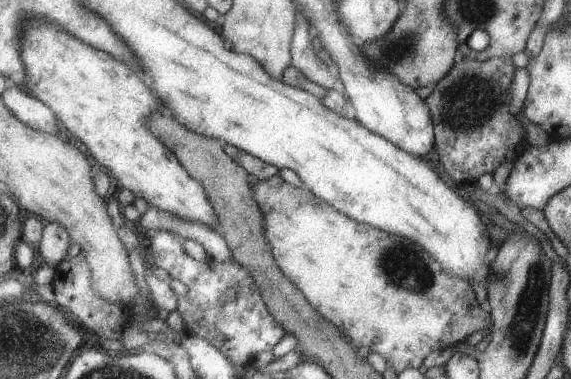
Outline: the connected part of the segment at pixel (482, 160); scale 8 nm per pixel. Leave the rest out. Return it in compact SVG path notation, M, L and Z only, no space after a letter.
M493 57L486 61L461 58L451 72L433 85L432 93L425 99L434 124L434 148L443 164L443 170L455 183L475 186L480 175L493 174L506 160L515 162L530 147L523 136L521 122L509 111L509 88L515 70L512 57Z

